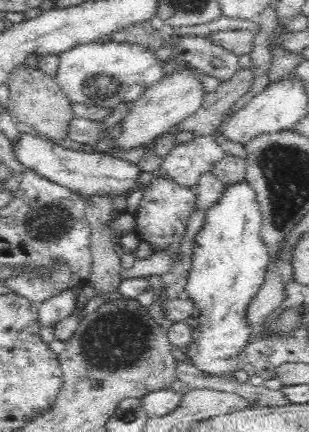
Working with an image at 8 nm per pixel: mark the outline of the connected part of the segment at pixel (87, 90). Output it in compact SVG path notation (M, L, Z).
M110 39L103 41L93 41L91 44L81 44L63 52L58 56L58 70L54 76L59 88L66 94L72 103L81 103L89 106L99 106L115 108L121 102L133 102L137 100L153 84L163 78L164 70L161 62L155 57L153 52L138 46L137 44L119 44Z

